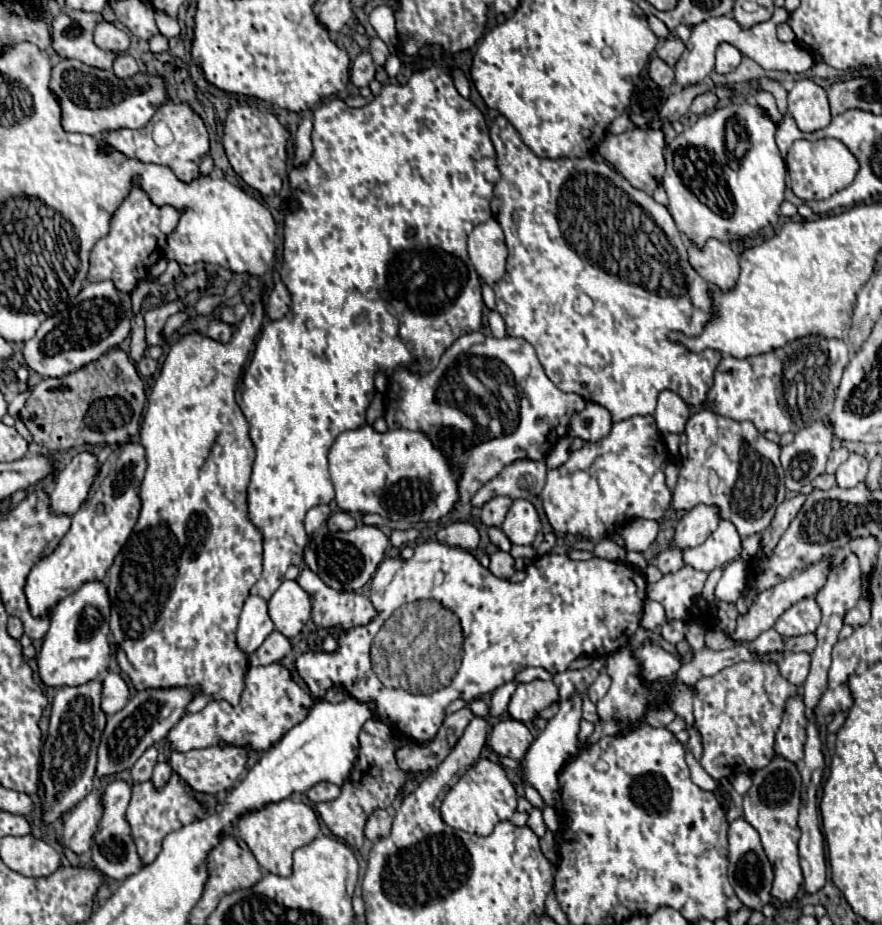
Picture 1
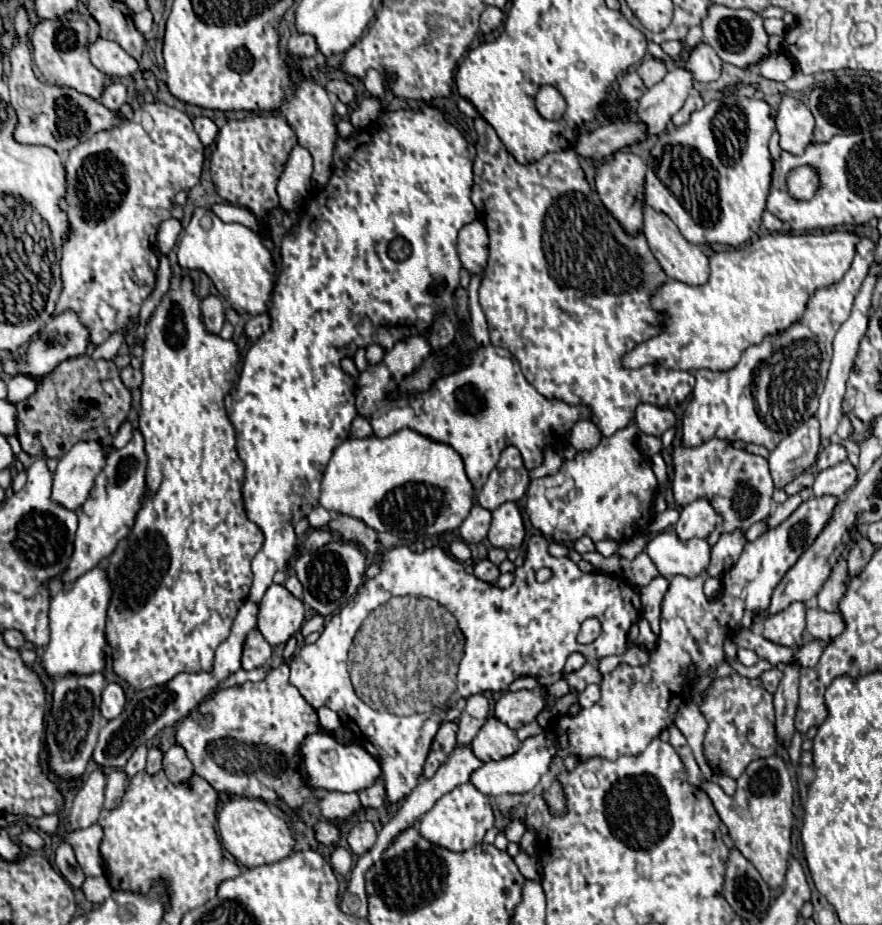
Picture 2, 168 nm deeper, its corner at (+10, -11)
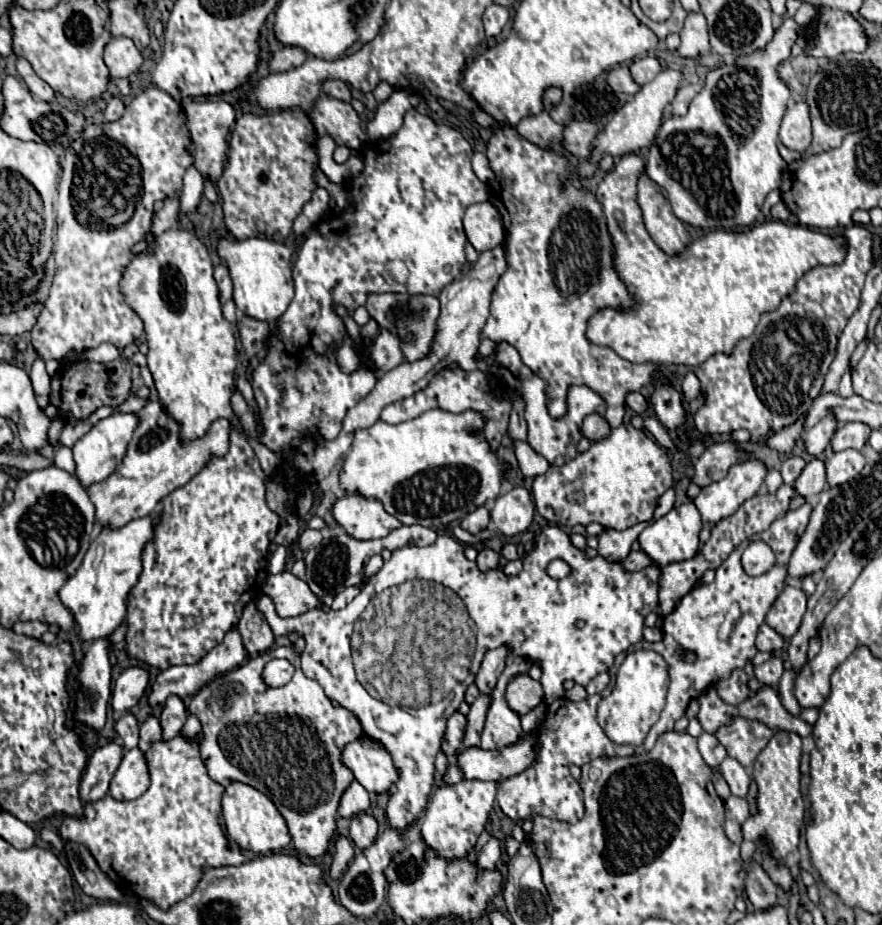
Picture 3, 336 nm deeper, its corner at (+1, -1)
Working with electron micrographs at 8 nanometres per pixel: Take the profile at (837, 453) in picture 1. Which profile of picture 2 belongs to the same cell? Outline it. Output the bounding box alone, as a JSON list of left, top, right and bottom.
[816,444,846,472]

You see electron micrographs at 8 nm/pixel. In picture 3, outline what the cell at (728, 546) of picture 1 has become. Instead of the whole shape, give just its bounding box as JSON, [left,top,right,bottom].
[637,502,703,566]

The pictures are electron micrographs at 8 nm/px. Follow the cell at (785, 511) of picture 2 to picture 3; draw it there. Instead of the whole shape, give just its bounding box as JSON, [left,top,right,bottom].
[795,458,827,500]

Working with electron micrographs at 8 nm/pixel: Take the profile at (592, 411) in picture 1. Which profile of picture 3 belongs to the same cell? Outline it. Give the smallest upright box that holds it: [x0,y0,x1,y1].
[581,414,611,442]

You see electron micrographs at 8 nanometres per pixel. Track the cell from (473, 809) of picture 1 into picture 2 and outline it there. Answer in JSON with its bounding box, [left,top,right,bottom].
[420,782,494,852]

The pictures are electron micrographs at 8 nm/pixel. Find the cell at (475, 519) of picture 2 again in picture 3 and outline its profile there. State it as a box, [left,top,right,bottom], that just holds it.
[461,508,489,534]

